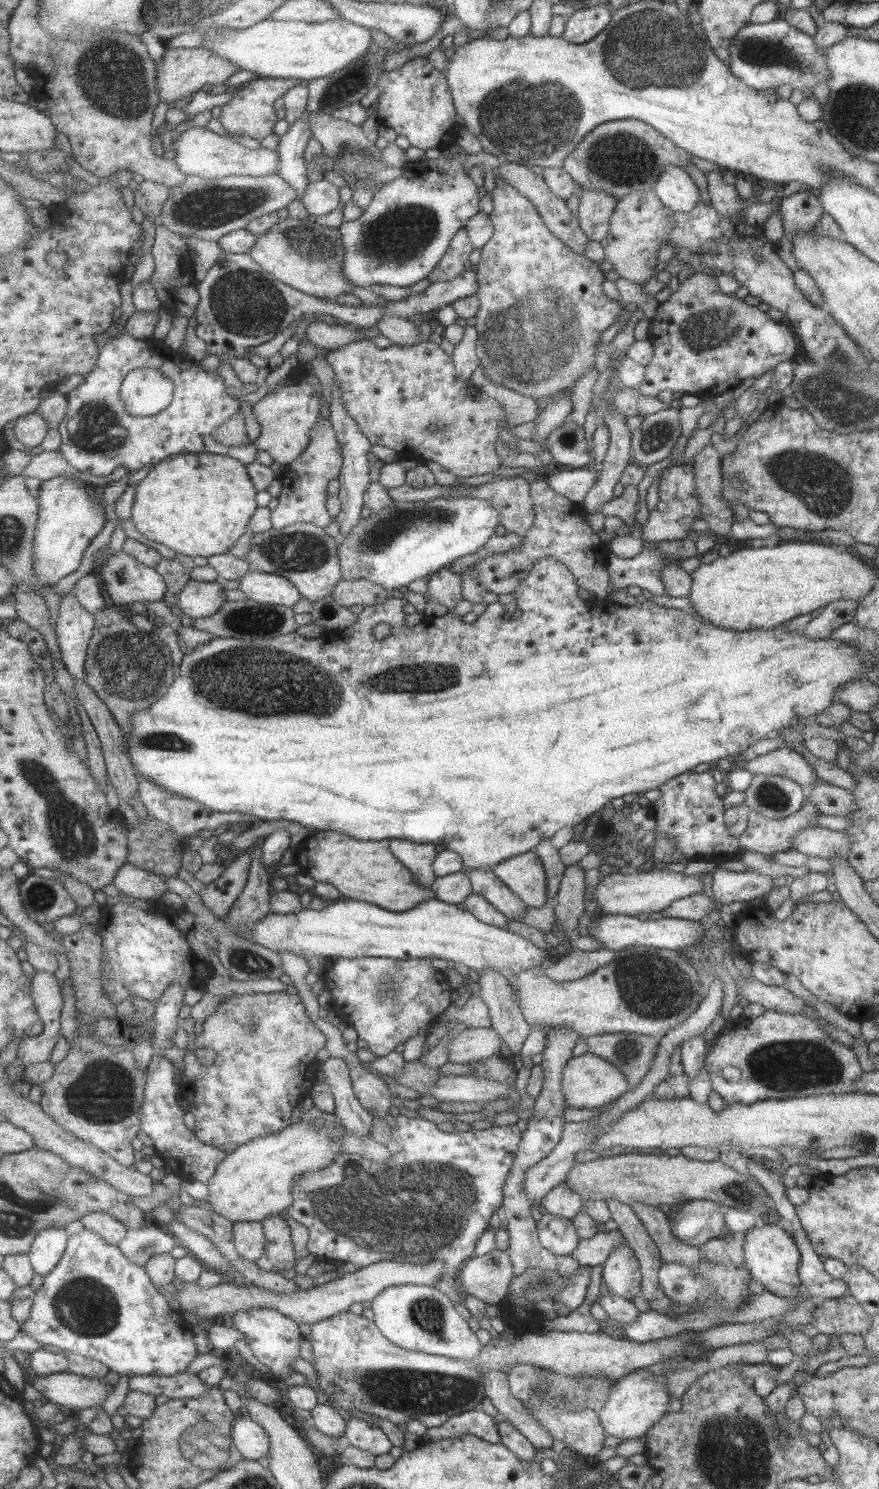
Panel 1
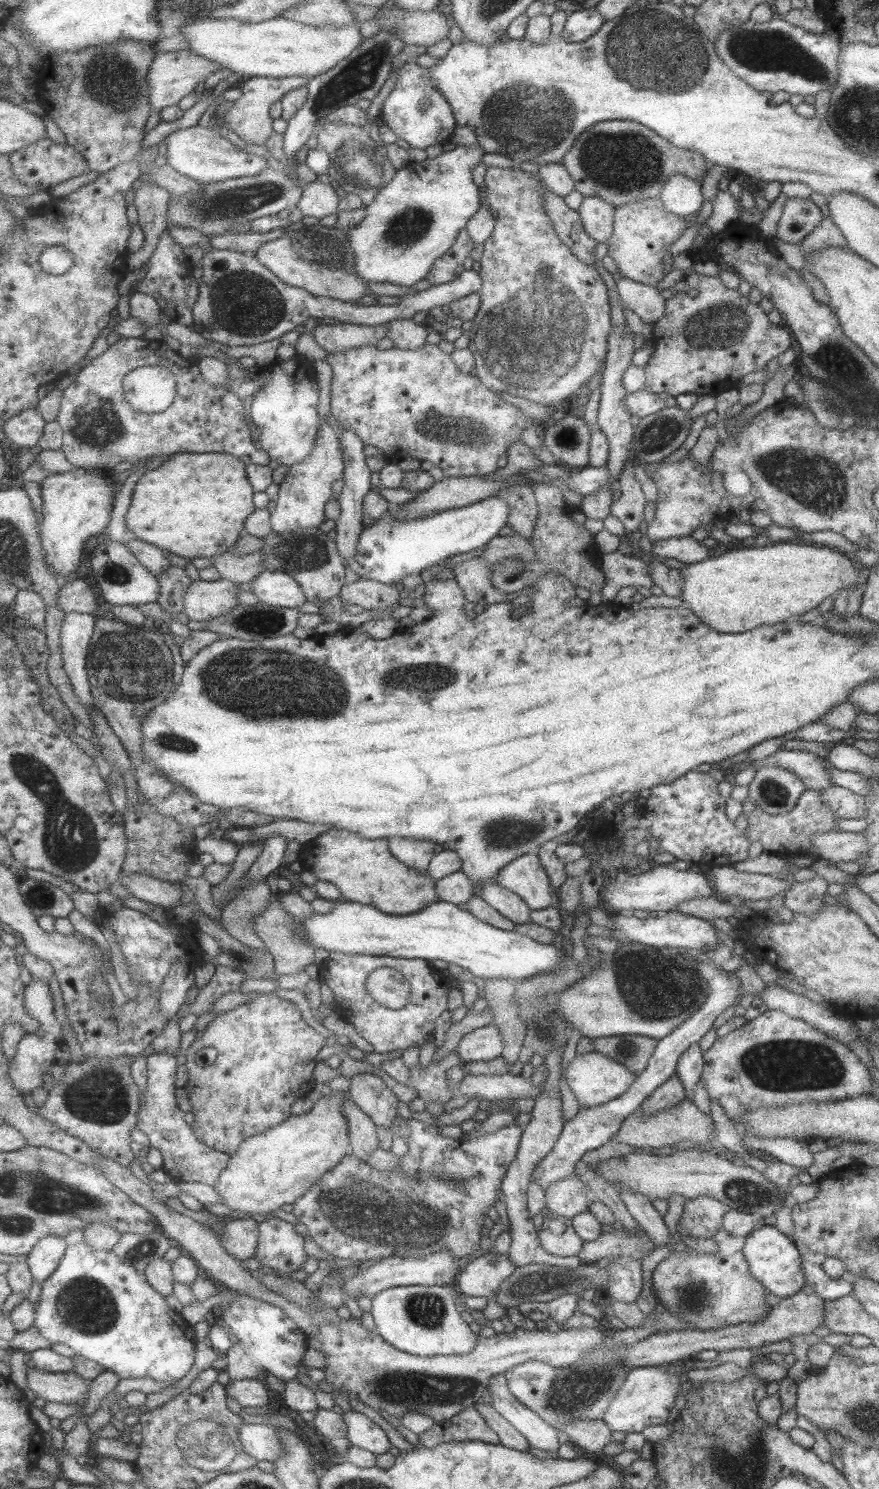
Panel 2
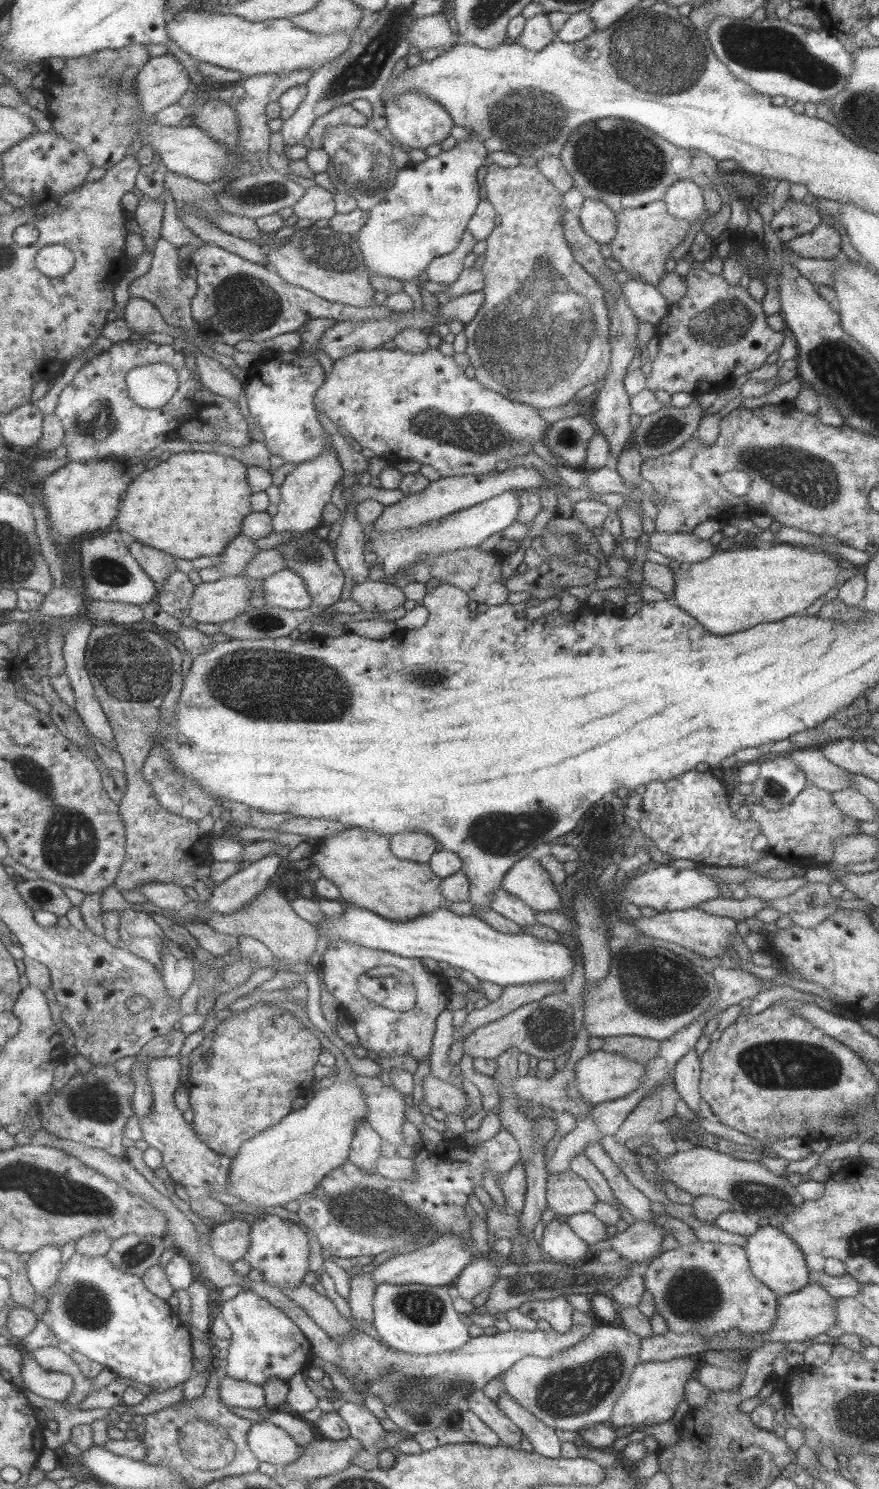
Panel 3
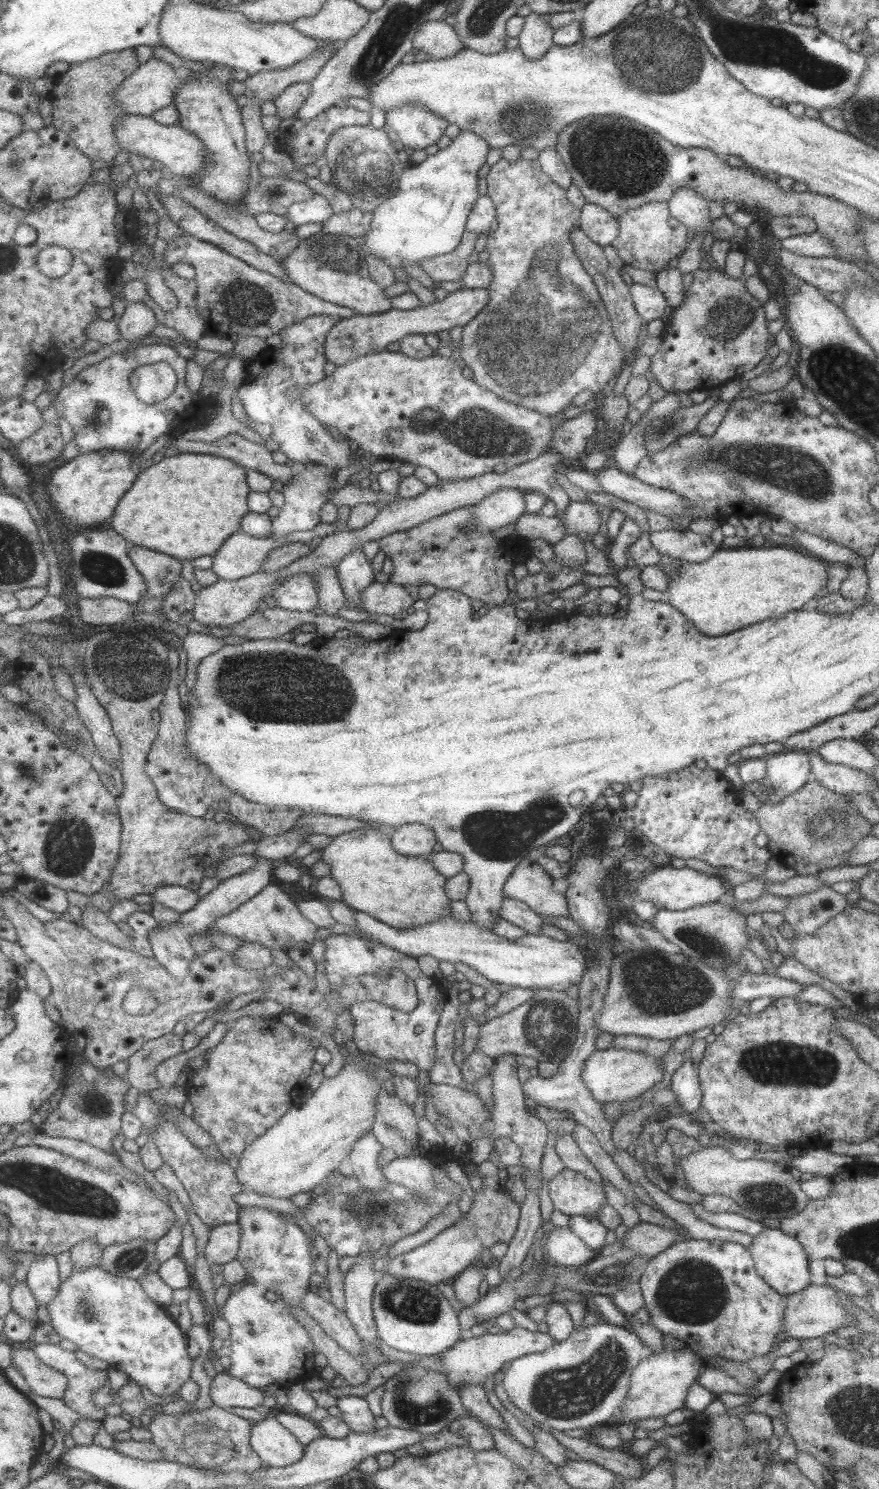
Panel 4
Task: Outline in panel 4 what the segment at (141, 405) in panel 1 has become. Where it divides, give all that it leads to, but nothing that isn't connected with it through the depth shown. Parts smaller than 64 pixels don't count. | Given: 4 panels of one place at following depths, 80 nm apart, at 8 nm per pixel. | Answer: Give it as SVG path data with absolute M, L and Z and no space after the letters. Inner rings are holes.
M167 363L139 367L132 374L132 385L141 402L155 404L173 396L177 390L176 370Z

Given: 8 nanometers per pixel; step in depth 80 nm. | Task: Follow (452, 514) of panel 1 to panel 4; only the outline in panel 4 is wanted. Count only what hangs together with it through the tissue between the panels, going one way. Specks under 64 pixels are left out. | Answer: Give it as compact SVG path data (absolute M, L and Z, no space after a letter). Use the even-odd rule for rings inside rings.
M498 488L490 492L476 504L471 528L474 531L494 531L515 522L524 513L524 493L514 488Z

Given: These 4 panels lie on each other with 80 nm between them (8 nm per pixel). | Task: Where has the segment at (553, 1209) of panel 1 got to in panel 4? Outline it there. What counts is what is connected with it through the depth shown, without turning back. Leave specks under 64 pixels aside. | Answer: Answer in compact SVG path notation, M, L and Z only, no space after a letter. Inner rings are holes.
M567 1168L549 1180L548 1196L552 1207L568 1217L594 1215L605 1204L603 1186Z

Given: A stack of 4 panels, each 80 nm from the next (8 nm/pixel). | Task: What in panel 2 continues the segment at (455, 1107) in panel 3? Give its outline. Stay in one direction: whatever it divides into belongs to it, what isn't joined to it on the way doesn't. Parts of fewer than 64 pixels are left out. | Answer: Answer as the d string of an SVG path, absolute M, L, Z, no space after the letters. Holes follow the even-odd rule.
M451 1051L439 1060L438 1064L433 1062L425 1067L419 1064L409 1067L409 1084L417 1092L417 1097L427 1102L449 1102L452 1092L445 1079L445 1070L452 1066L460 1066L462 1060L455 1051Z

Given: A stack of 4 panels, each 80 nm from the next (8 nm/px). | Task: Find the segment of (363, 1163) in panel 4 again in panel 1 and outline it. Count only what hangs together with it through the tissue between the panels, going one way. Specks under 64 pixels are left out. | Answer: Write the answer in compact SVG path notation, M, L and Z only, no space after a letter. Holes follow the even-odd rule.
M328 1057L321 1062L320 1069L325 1076L325 1084L334 1098L333 1115L346 1132L356 1136L370 1135L373 1115L367 1112L354 1097L348 1064L338 1057Z

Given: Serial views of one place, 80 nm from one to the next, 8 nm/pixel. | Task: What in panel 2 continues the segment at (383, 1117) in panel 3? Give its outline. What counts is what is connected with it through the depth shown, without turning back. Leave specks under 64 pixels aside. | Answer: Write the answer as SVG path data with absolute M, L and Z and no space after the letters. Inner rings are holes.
M358 1073L351 1076L347 1092L376 1127L391 1131L393 1122L399 1120L397 1096L383 1083L383 1079L376 1075Z

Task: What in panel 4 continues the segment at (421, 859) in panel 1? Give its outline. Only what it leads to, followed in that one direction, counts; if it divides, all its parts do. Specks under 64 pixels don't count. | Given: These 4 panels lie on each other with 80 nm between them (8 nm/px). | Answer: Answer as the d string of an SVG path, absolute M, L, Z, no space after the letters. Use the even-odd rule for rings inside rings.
M411 823L398 826L390 832L390 843L396 853L405 856L425 856L429 858L432 846L435 846L436 838L434 832L425 825L419 823Z

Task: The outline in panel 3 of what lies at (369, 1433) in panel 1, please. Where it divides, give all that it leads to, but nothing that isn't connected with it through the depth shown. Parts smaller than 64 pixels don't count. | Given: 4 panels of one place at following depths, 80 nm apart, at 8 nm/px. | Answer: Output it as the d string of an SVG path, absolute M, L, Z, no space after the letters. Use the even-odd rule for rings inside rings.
M342 1401L337 1414L348 1426L348 1436L356 1438L364 1444L364 1448L373 1447L377 1450L384 1449L382 1436L384 1430L376 1418L365 1405Z

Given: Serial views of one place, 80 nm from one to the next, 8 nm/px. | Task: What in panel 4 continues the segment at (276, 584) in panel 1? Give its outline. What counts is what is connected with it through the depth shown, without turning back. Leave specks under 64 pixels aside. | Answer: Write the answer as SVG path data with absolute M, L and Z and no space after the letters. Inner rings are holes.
M309 573L292 574L282 580L272 597L281 608L310 613L318 604L316 578Z

